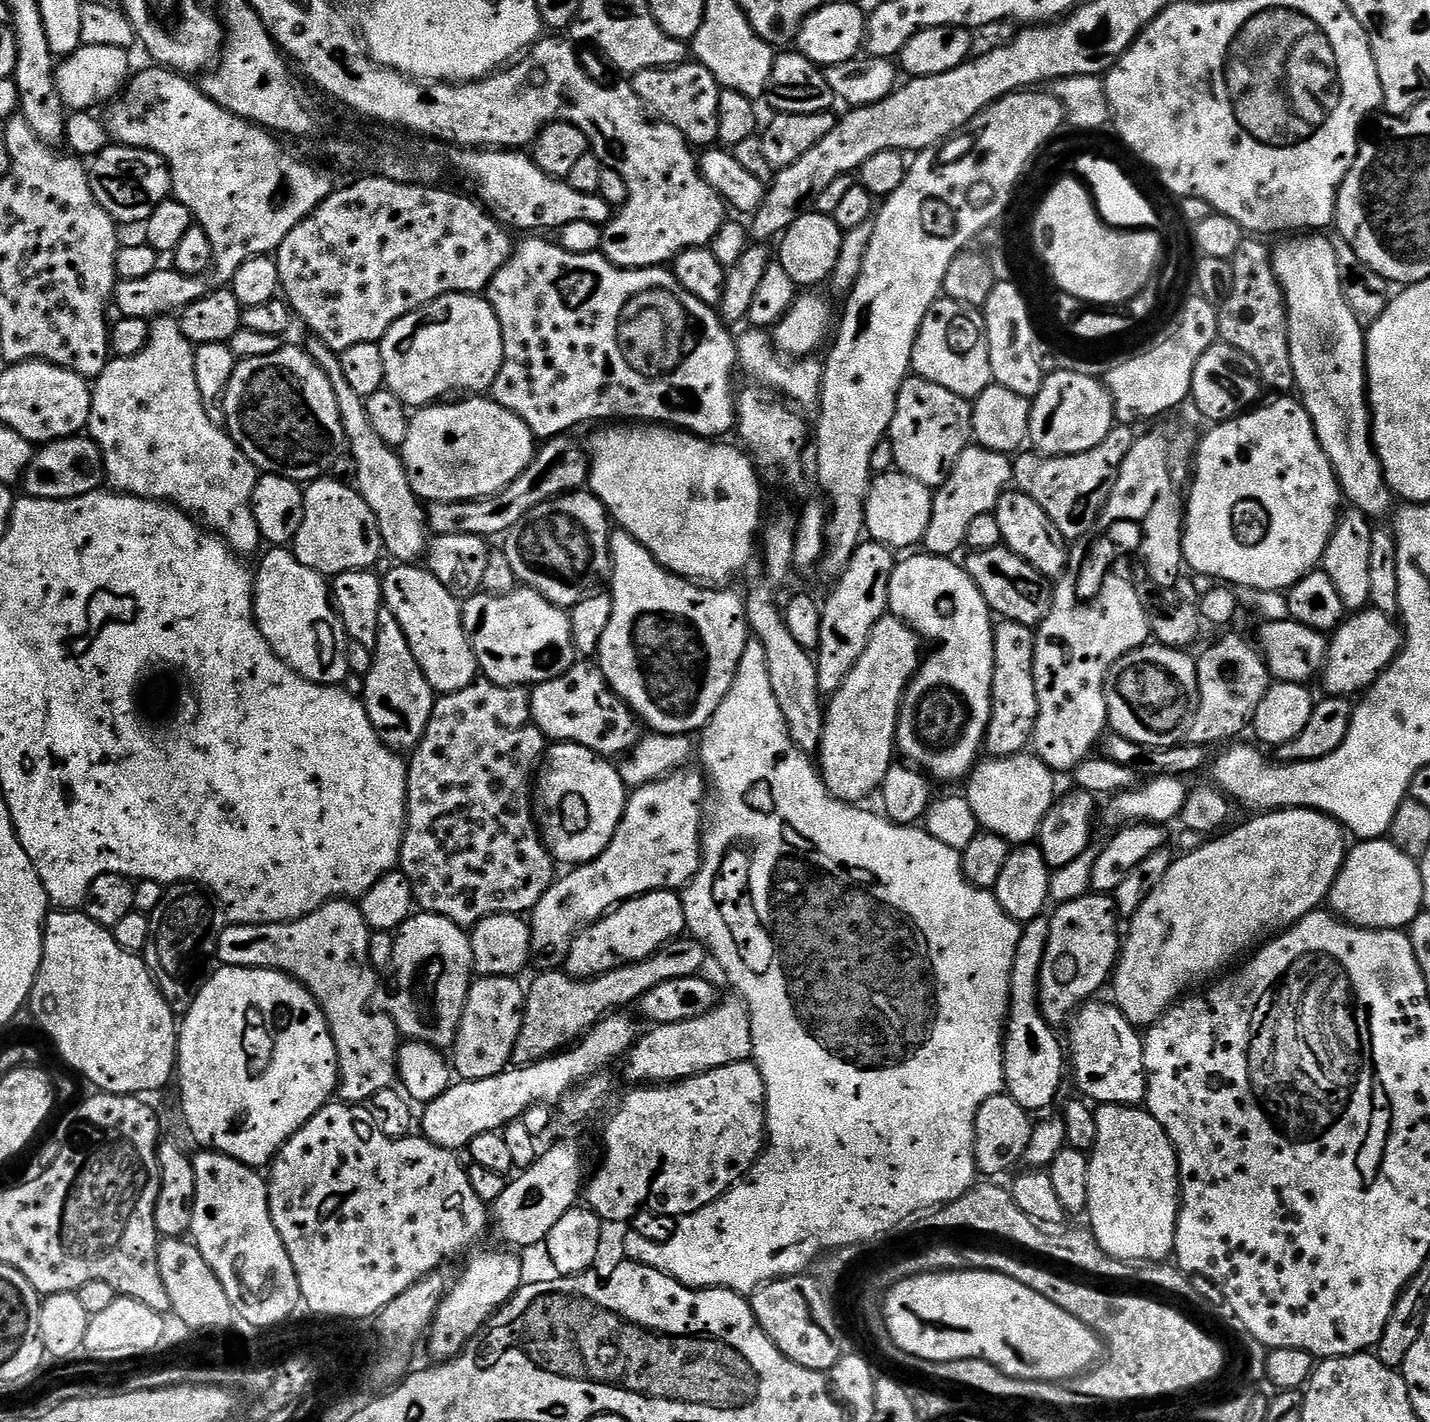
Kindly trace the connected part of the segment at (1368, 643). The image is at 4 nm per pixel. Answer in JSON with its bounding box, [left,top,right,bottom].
[1322,606,1401,698]

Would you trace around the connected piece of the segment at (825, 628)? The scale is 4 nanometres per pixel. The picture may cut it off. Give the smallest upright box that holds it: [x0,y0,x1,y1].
[814,542,897,693]

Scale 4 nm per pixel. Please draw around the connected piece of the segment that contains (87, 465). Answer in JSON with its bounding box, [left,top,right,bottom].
[22,437,105,500]

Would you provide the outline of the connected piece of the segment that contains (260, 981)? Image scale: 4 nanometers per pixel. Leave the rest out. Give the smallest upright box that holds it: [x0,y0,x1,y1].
[178,966,340,1170]

